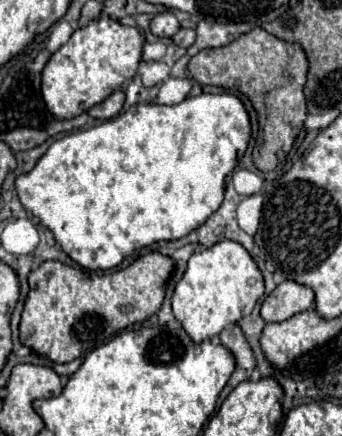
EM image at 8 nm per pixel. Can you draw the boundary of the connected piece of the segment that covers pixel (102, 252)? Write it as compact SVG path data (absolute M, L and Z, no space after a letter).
M200 94L200 96L190 96L180 104L174 106L160 106L160 104L136 104L132 108L128 108L124 114L106 120L98 126L92 126L88 130L78 130L74 134L68 134L56 142L52 142L52 146L46 150L46 154L38 160L38 164L28 172L16 178L16 192L18 198L22 202L22 206L34 216L38 218L44 226L48 226L56 238L56 242L60 244L60 248L82 268L88 270L112 270L116 266L120 266L124 262L124 258L132 256L136 250L142 250L146 246L152 246L156 242L170 242L170 240L178 240L184 238L188 232L200 228L200 224L204 224L204 220L208 220L208 216L212 216L222 200L224 200L224 188L226 188L226 176L238 166L240 158L246 154L248 142L252 138L252 126L250 126L250 116L242 104L242 100L234 94Z

